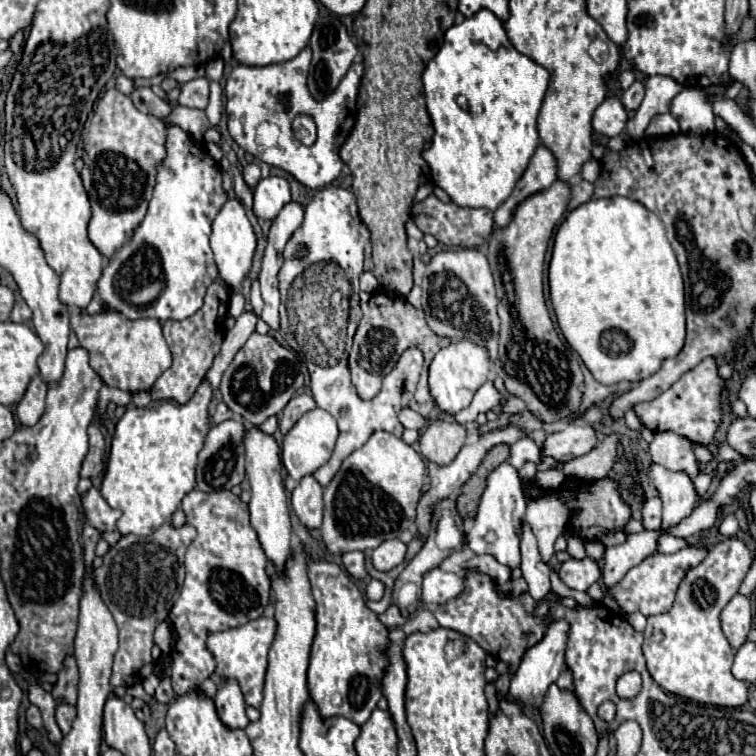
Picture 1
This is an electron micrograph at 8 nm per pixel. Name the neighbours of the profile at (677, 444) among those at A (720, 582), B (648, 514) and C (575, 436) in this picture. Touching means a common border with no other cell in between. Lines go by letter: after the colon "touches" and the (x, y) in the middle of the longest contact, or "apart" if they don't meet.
A: apart
B: apart
C: apart

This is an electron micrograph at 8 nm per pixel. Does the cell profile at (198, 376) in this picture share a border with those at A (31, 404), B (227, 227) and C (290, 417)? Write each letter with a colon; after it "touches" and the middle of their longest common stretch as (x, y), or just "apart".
A: apart
B: touches (226, 285)
C: apart

